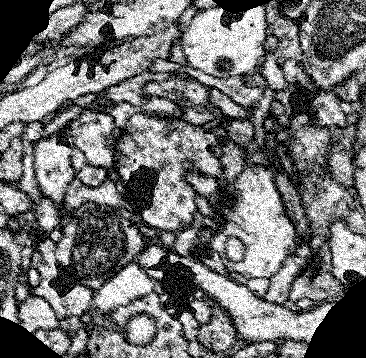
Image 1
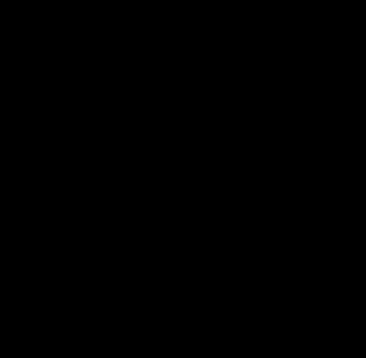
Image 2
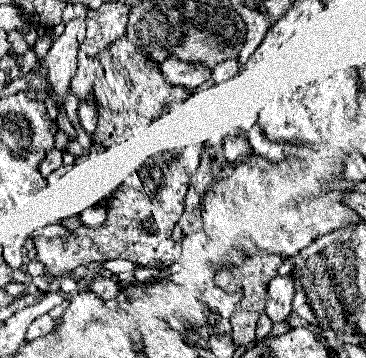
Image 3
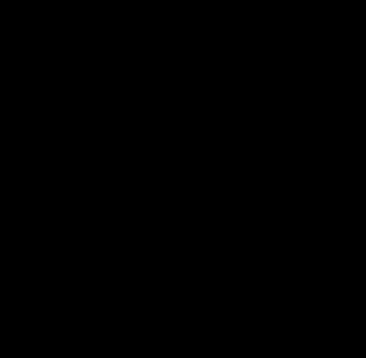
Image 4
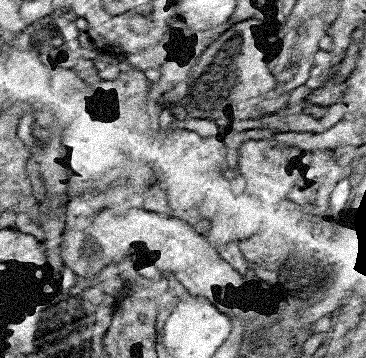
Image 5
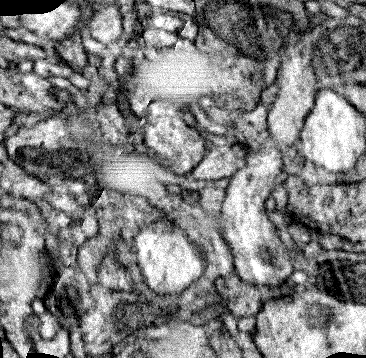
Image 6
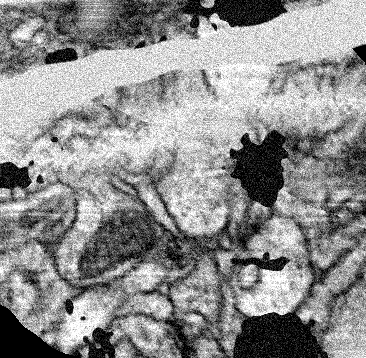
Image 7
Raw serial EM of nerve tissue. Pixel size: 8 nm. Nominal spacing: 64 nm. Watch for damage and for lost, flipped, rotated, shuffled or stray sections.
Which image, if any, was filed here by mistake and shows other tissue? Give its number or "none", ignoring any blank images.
3

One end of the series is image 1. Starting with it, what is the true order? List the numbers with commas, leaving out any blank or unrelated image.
1, 7, 5, 6

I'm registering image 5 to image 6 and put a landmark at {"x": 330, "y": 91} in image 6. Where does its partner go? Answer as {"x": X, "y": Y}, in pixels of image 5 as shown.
{"x": 229, "y": 333}

